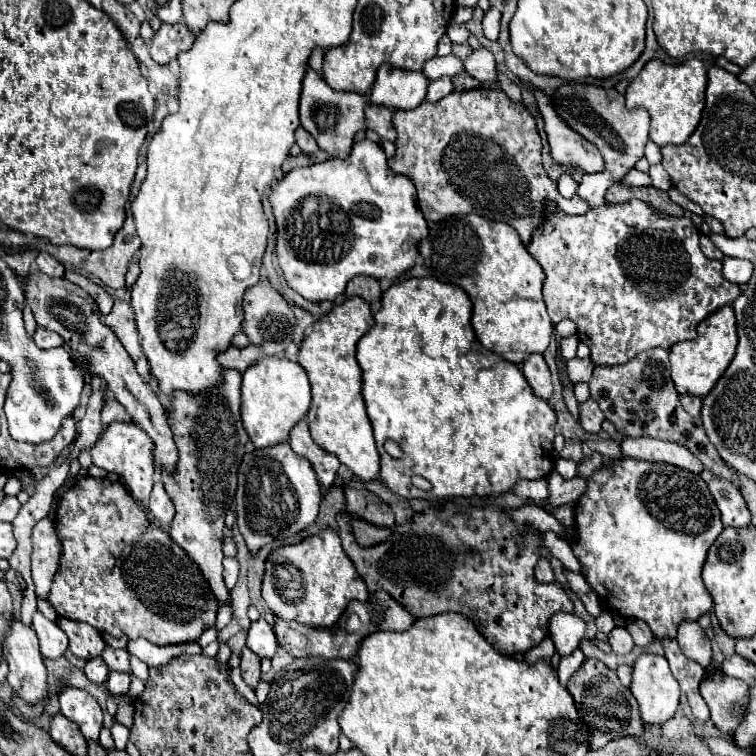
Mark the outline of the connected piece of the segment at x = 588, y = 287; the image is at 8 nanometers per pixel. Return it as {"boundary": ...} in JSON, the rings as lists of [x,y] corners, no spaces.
{"boundary":[[[631,200],[631,202],[621,202],[621,204],[603,204],[599,208],[591,208],[585,216],[569,216],[563,210],[555,210],[555,212],[545,212],[545,218],[541,222],[539,228],[535,228],[535,232],[531,234],[529,244],[525,246],[527,252],[541,264],[543,272],[545,272],[545,282],[543,282],[543,298],[549,310],[549,316],[553,320],[553,324],[569,318],[577,324],[577,336],[583,344],[589,346],[591,350],[591,360],[595,364],[605,364],[605,366],[615,366],[615,364],[627,364],[631,358],[635,358],[635,354],[639,354],[641,350],[649,350],[649,348],[665,348],[669,350],[673,344],[681,342],[681,340],[693,340],[695,338],[695,328],[701,320],[705,320],[709,314],[713,314],[715,310],[719,310],[721,306],[731,304],[735,298],[739,298],[741,286],[729,284],[723,278],[723,264],[719,260],[711,260],[707,258],[701,248],[699,248],[699,230],[695,228],[695,224],[691,222],[691,218],[683,216],[683,218],[675,218],[669,214],[657,214],[657,210],[651,210],[651,206],[647,206],[645,202],[639,200]]]}

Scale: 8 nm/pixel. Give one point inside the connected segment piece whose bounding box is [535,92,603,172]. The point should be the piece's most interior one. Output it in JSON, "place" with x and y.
{"place":[568,149]}

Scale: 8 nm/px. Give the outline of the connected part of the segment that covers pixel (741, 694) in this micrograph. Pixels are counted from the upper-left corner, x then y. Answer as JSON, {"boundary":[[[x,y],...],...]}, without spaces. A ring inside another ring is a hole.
{"boundary":[[[707,672],[699,684],[699,692],[711,710],[713,724],[723,732],[733,734],[747,712],[747,684],[723,672]]]}

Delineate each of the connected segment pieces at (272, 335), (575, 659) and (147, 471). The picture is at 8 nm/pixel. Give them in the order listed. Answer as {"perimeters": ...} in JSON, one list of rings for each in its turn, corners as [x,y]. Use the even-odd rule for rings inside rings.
{"perimeters":[[[[267,278],[259,280],[255,286],[245,290],[243,296],[243,310],[245,310],[245,322],[243,332],[249,336],[249,340],[263,348],[263,354],[267,356],[283,356],[289,342],[293,342],[293,330],[297,324],[297,318],[287,304],[287,300],[271,286]]],[[[579,648],[573,650],[567,658],[561,658],[561,662],[559,662],[559,670],[557,670],[557,676],[559,676],[561,686],[565,686],[565,684],[569,682],[571,674],[573,674],[583,662],[585,662],[585,654],[583,654]]],[[[113,422],[105,428],[105,432],[101,434],[101,438],[97,440],[97,444],[89,450],[93,464],[107,470],[107,472],[115,472],[119,474],[121,482],[127,486],[127,490],[131,492],[131,496],[145,504],[153,482],[155,482],[155,474],[153,474],[153,454],[151,454],[153,442],[147,434],[143,434],[143,430],[139,430],[139,426],[135,426],[133,422],[125,424],[125,422]]]]}

